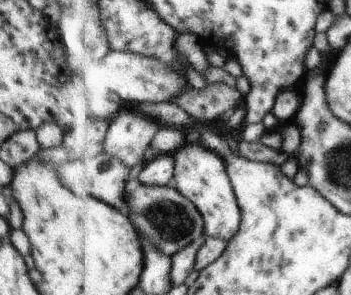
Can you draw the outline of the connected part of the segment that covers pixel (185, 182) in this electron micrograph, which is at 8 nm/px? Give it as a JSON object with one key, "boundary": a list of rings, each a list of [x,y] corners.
{"boundary":[[[202,142],[188,143],[176,152],[175,158],[175,186],[202,210],[206,220],[206,234],[231,240],[241,230],[244,211],[233,188],[227,160]]]}

